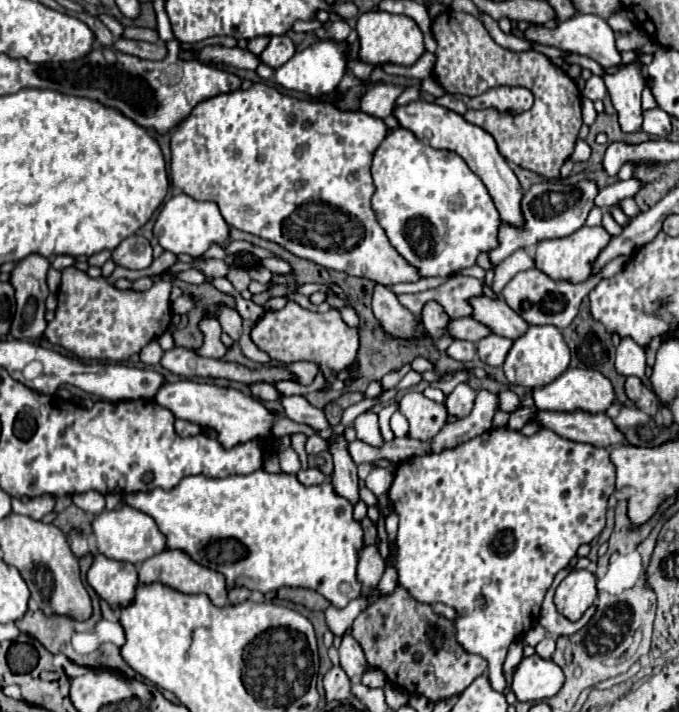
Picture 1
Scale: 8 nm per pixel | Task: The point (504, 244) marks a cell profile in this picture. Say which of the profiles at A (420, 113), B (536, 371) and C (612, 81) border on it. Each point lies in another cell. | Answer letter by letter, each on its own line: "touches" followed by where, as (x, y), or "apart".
A: touches (521, 214)
B: apart
C: apart

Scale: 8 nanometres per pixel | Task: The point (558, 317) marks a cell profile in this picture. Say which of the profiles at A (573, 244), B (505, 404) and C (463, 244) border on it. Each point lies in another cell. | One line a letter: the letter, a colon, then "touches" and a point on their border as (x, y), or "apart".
A: touches (559, 279)
B: apart
C: apart

